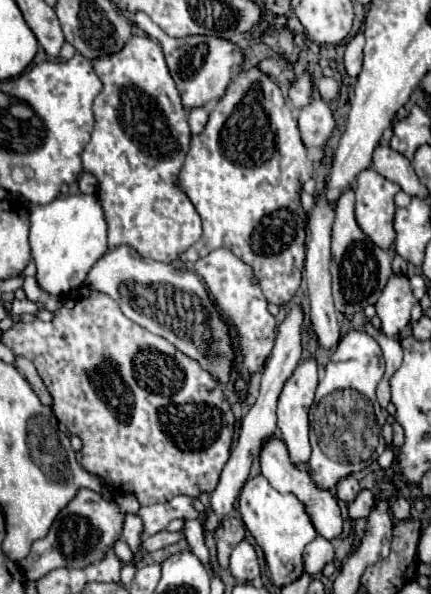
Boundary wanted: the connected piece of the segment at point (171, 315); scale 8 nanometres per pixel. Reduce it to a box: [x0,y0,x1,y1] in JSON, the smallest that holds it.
[84,245,234,383]

